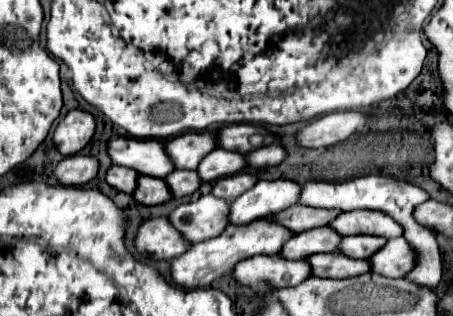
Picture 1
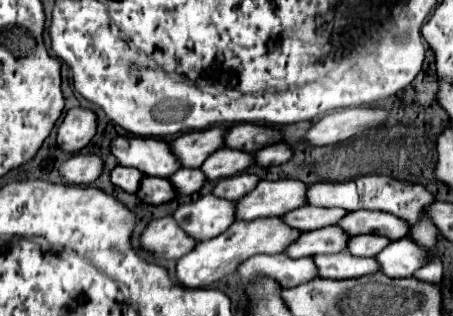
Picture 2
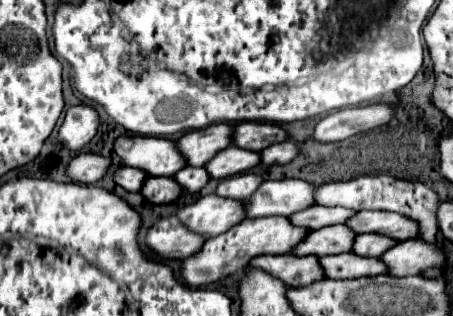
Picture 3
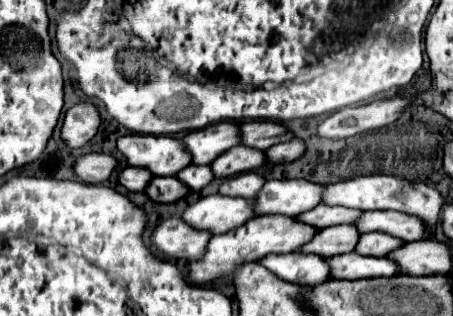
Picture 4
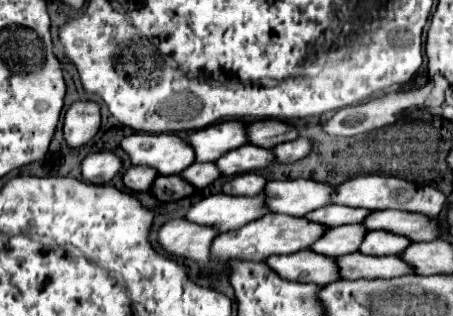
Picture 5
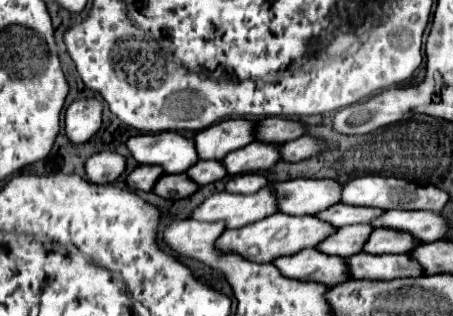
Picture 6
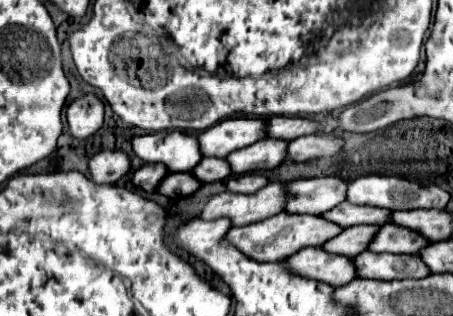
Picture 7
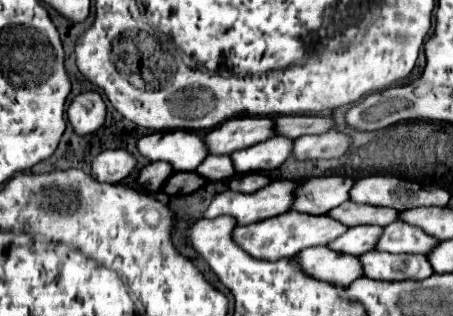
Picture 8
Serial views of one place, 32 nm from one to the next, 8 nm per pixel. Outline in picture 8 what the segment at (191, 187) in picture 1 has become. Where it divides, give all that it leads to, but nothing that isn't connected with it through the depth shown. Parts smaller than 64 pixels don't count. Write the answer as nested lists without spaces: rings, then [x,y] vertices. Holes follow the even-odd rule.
[[[208,156],[196,168],[196,172],[198,172],[198,176],[206,178],[208,182],[212,182],[212,180],[226,180],[226,178],[230,178],[234,174],[234,168],[232,168],[230,156]]]

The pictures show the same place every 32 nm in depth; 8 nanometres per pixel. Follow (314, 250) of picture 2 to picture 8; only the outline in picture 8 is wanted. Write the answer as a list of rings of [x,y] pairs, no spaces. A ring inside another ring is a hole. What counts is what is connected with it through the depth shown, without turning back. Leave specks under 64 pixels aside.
[[[352,226],[342,236],[332,240],[328,248],[332,248],[338,254],[360,256],[360,252],[372,250],[372,244],[376,244],[378,234],[380,234],[380,228],[376,226]]]

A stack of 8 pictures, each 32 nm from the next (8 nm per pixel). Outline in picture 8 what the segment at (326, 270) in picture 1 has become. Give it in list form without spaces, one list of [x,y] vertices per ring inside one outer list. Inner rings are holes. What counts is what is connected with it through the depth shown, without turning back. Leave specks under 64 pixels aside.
[[[366,252],[360,256],[366,278],[374,280],[424,280],[432,276],[428,260],[422,254],[386,254]]]

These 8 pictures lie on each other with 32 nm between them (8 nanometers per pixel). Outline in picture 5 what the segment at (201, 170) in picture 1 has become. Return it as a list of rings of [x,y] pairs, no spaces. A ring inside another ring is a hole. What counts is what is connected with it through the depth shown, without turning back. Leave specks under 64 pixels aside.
[[[244,144],[220,156],[214,164],[222,176],[236,176],[250,170],[266,168],[272,162],[272,152],[262,148],[252,148],[252,144]]]

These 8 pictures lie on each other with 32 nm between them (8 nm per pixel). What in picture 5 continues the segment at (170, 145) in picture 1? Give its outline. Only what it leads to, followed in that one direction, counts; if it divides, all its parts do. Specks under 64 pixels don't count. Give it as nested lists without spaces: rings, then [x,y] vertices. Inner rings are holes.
[[[228,120],[212,124],[192,132],[186,142],[192,146],[196,162],[216,162],[228,150],[244,144],[244,122]]]

